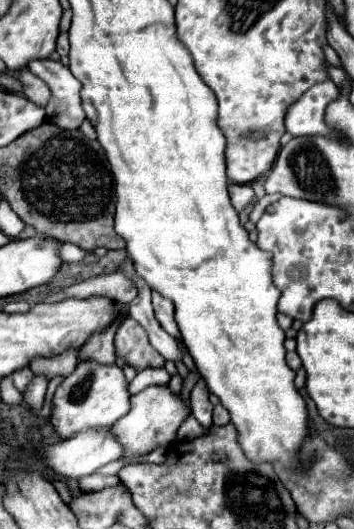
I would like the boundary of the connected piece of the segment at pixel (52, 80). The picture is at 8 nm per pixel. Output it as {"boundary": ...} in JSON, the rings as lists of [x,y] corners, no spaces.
{"boundary":[[[33,59],[27,63],[27,69],[43,79],[51,89],[51,99],[47,103],[47,119],[55,121],[61,129],[77,129],[83,119],[83,107],[79,99],[79,81],[73,73],[61,63],[53,59]]]}

